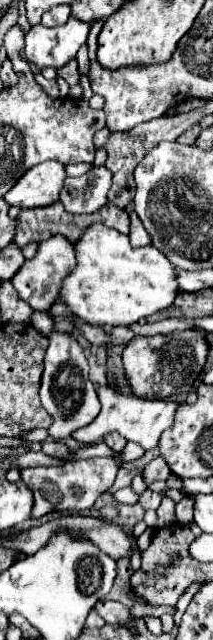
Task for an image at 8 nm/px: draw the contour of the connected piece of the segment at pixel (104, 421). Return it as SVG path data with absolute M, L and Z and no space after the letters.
M96 385L96 391L98 391L98 397L102 403L102 411L90 425L72 433L72 437L78 439L80 443L86 443L86 445L96 443L106 433L116 429L124 439L134 441L134 443L142 445L146 451L150 451L158 445L162 431L166 431L166 427L170 427L170 423L174 423L174 413L178 409L178 403L174 403L174 401L164 401L164 399L148 401L148 399L140 399L140 397L130 397L130 395L122 395L122 393L114 391L108 385Z

